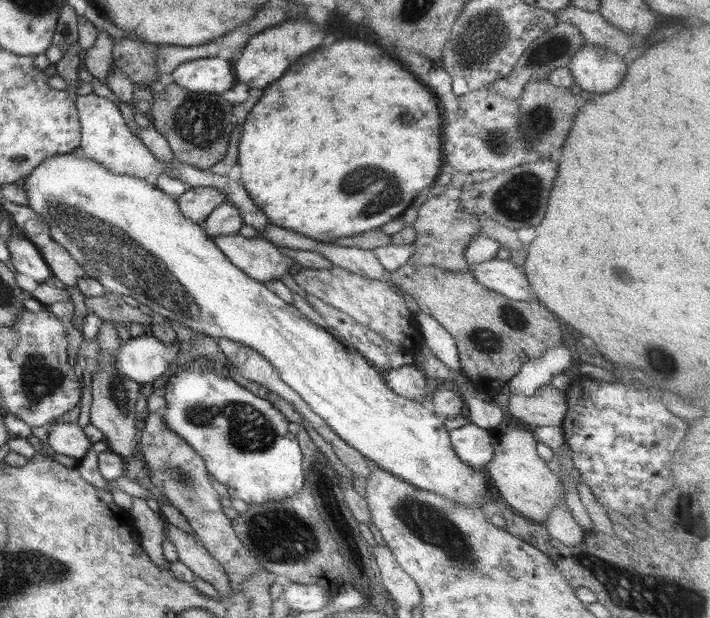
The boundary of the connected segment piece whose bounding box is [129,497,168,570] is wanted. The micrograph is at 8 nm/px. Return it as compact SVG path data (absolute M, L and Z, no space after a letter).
M133 498L132 509L129 512L134 520L136 530L140 535L139 540L145 553L160 570L168 567L168 560L164 557L161 543L166 540L164 519L161 514L153 512L147 506L144 498Z

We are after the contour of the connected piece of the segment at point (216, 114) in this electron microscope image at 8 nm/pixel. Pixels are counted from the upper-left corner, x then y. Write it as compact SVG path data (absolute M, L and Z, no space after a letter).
M175 83L164 86L164 91L160 93L152 92L154 98L151 103L151 111L148 113L148 119L152 126L169 142L170 149L174 154L174 158L180 163L188 164L199 170L208 170L214 164L221 162L226 157L229 150L229 136L237 119L232 115L232 106L228 104L221 95L209 94L204 92L189 92Z

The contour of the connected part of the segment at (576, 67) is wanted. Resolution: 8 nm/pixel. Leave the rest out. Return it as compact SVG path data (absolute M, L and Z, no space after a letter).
M594 44L580 48L567 67L582 91L608 94L616 90L627 71L629 60Z

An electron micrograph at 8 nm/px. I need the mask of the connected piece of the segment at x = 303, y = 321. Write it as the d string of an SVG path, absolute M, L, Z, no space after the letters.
M80 148L70 153L61 153L60 155L50 156L46 158L42 164L38 164L32 172L29 172L20 182L25 188L28 204L27 206L34 209L38 214L45 218L50 229L50 236L70 256L85 270L85 273L92 277L110 293L117 293L122 296L132 296L140 305L146 305L150 310L159 314L163 318L174 320L191 328L194 332L201 332L214 338L229 338L234 342L239 342L244 346L253 348L258 354L261 354L272 363L272 366L280 373L280 378L295 390L307 402L311 409L336 433L341 439L344 439L352 448L359 450L362 456L370 459L380 468L386 472L393 474L396 478L419 488L420 490L428 490L435 492L436 495L444 497L450 501L456 502L458 505L464 507L483 508L490 512L486 503L490 499L492 486L487 479L487 475L478 472L472 468L464 459L461 459L451 445L449 431L445 427L444 420L440 418L435 412L432 412L429 405L420 403L416 400L408 400L394 392L383 380L383 373L381 370L372 366L357 350L346 347L334 337L331 331L312 323L305 317L294 305L284 302L272 290L270 290L264 283L254 280L248 276L243 270L240 270L231 260L215 245L215 242L210 238L205 231L204 226L195 223L180 212L177 201L167 193L164 193L160 188L149 183L146 179L132 176L129 174L119 175L118 173L104 168L102 164L96 164L94 160L88 160L83 156Z

